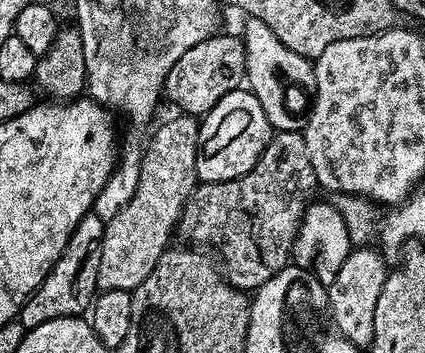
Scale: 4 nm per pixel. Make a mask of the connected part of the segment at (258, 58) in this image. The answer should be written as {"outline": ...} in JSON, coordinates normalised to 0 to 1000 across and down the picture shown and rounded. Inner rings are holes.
{"outline":[[[584,48],[574,76],[579,93],[569,99],[576,127],[579,156],[579,235],[586,255],[607,286],[614,306],[621,309],[624,329],[638,363],[656,371],[711,371],[718,363],[718,334],[687,337],[673,314],[668,314],[668,275],[673,258],[673,235],[696,241],[718,255],[725,269],[734,269],[744,252],[744,212],[736,176],[696,150],[692,142],[668,130],[654,105],[640,93],[640,82],[624,71],[621,59],[609,51]],[[631,178],[652,178],[654,193],[640,190]]]}

